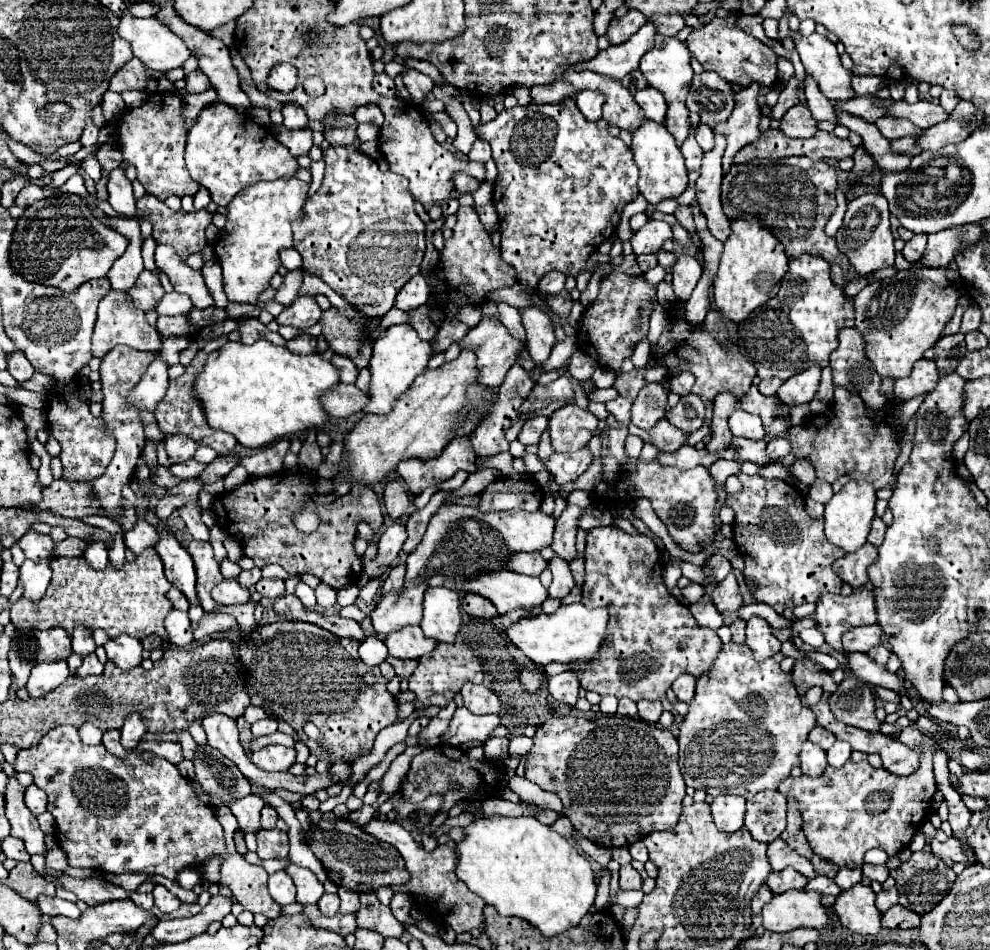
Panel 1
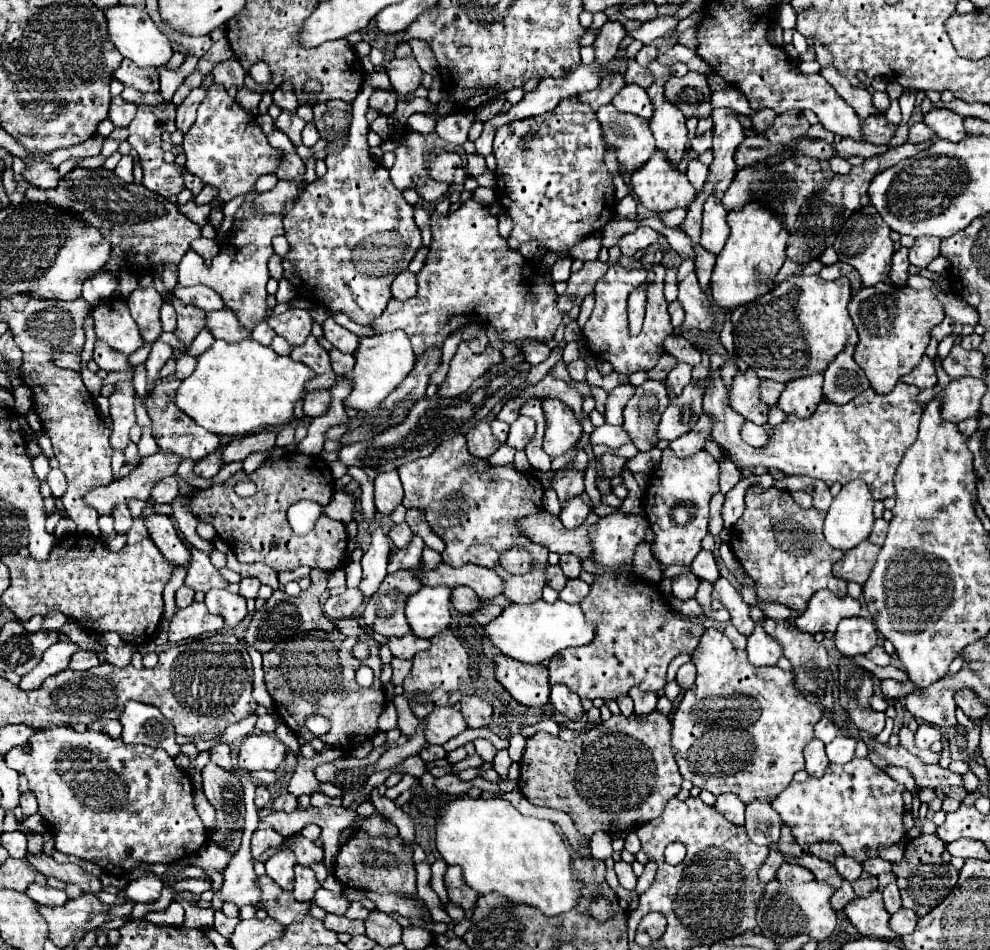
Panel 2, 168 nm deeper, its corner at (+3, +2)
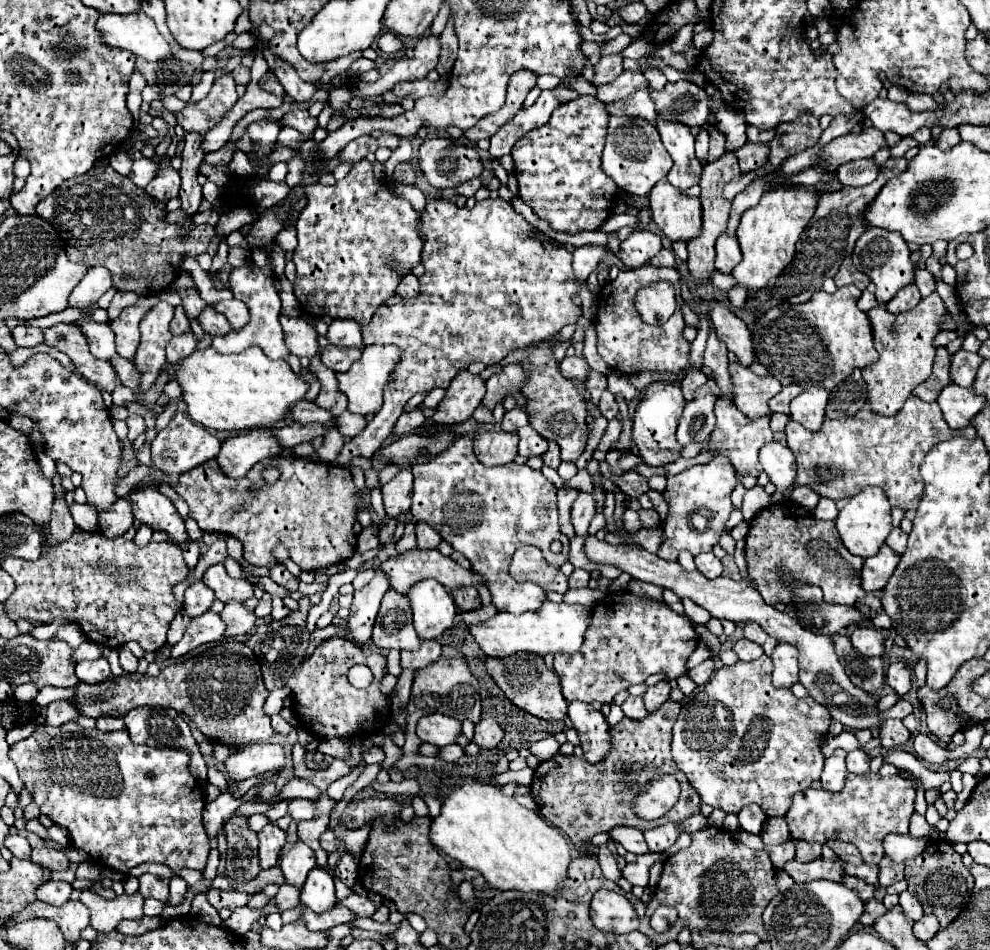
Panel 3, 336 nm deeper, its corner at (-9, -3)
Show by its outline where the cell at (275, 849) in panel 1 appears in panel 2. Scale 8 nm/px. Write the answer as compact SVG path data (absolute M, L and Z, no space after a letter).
M259 826L253 832L251 838L251 850L253 850L253 858L259 858L263 852L267 852L269 848L279 848L283 844L283 836L277 834L273 828L267 826Z

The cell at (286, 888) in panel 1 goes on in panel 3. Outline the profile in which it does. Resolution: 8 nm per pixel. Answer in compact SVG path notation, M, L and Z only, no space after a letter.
M297 841L285 855L283 855L283 861L281 861L281 869L283 869L283 875L285 875L285 881L289 885L295 885L295 887L303 887L305 879L307 879L307 873L315 867L315 853L313 849L303 843L303 841Z

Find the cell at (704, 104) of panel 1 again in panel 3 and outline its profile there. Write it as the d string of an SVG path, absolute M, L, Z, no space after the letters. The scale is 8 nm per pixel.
M689 81L667 83L661 91L651 91L651 99L665 121L701 127L709 115L707 93Z

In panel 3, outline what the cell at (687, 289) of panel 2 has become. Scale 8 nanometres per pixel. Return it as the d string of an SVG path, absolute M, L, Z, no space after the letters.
M709 301L711 311L709 317L717 329L717 339L721 339L729 351L737 355L737 361L745 367L751 367L755 363L753 355L753 343L751 343L751 331L747 329L745 321L741 321L735 313L731 313L725 303L721 301Z

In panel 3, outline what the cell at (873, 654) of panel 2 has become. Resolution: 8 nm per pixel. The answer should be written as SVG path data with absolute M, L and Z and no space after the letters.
M891 663L887 669L887 683L897 691L897 695L905 695L911 689L911 671L905 667L905 663Z

